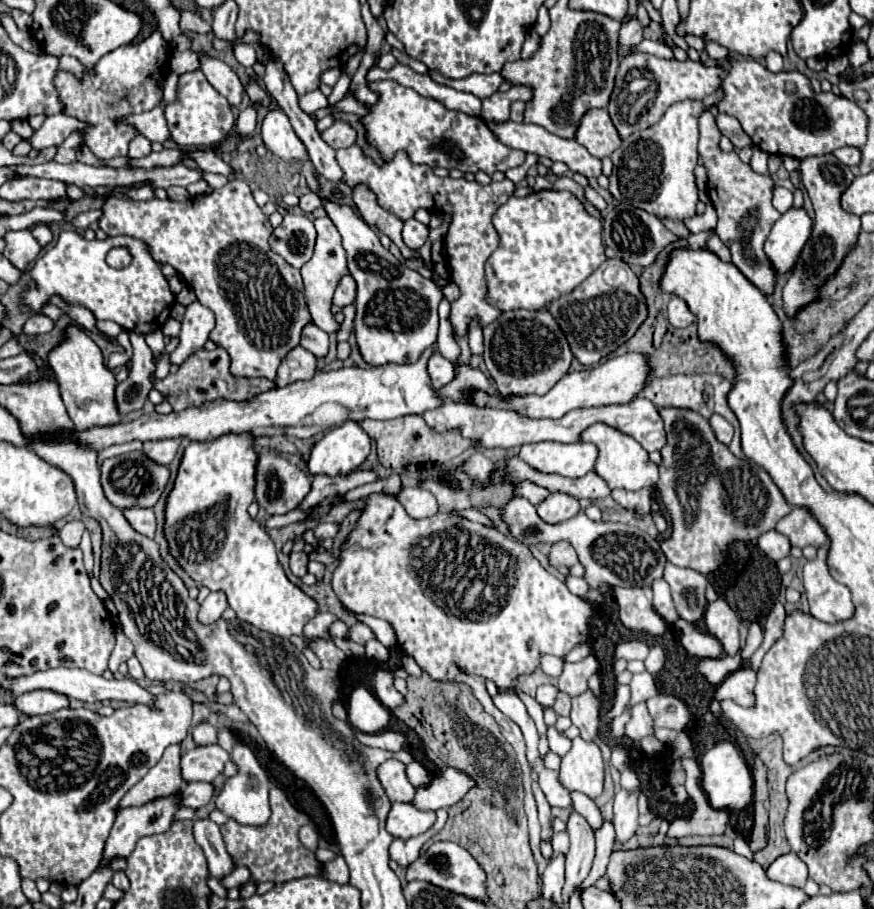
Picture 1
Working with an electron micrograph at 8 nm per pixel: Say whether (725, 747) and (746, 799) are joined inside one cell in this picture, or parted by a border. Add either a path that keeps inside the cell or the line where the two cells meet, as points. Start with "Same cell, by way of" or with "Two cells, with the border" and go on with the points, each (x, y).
Same cell, by way of (729, 773)

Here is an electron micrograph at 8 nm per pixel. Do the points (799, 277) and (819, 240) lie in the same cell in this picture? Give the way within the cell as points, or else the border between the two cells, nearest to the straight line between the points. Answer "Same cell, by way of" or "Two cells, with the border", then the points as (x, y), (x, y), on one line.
Same cell, by way of (814, 261)

